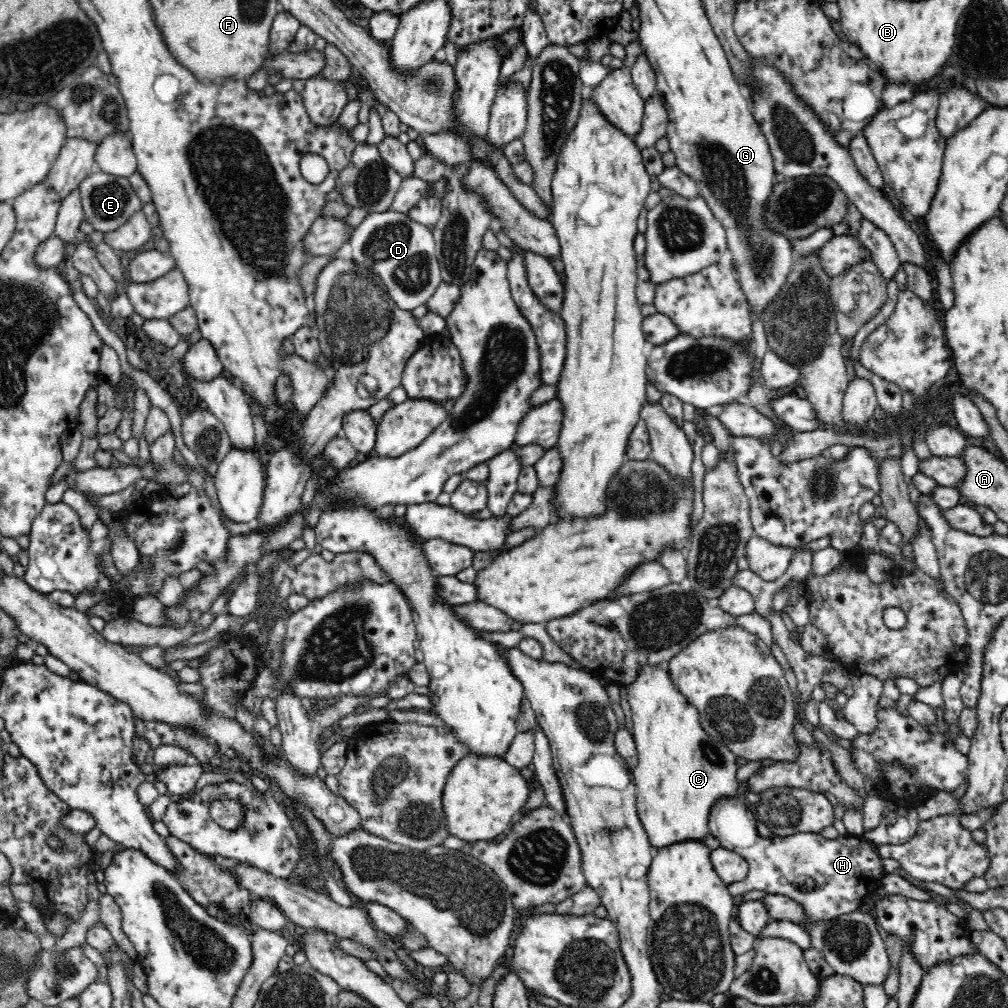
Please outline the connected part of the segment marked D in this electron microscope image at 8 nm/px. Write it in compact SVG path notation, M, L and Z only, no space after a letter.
M394 210L366 214L349 238L352 262L372 270L384 281L388 295L400 310L412 312L419 306L427 306L436 288L442 283L442 275L435 256L433 231L410 219L406 213Z

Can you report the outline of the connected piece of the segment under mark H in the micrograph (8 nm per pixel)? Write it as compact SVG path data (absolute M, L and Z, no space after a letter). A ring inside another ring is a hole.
M726 797L717 800L709 814L711 834L720 841L721 847L736 852L748 864L746 878L727 886L730 894L738 898L745 892L750 892L750 890L762 890L762 892L773 895L786 896L800 903L800 907L804 911L804 917L806 917L806 924L802 924L802 926L791 920L771 919L757 938L764 938L764 936L787 938L795 942L801 949L809 949L812 947L811 926L814 923L829 921L843 914L858 911L858 908L864 904L864 900L877 892L882 879L887 874L884 871L880 853L878 853L879 846L874 845L872 841L868 841L868 838L863 835L857 836L848 833L847 835L839 835L836 840L828 840L820 833L810 832L791 834L787 837L774 834L769 837L762 837L756 831L756 821L752 808L739 797ZM807 878L814 880L812 887L807 887Z

